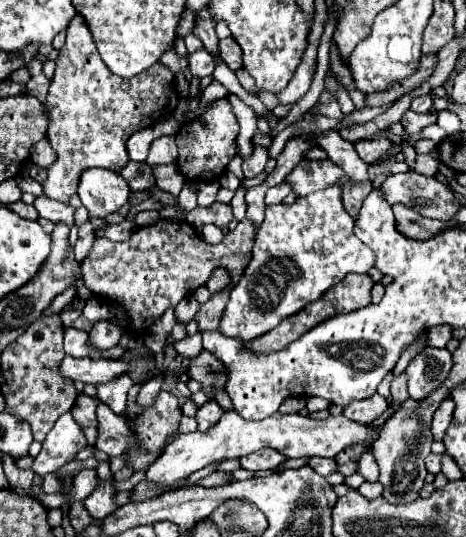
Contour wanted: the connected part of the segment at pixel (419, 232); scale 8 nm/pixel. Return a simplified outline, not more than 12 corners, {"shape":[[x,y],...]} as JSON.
{"shape":[[392,204],[396,228],[412,240],[428,240],[450,228],[404,204]]}

